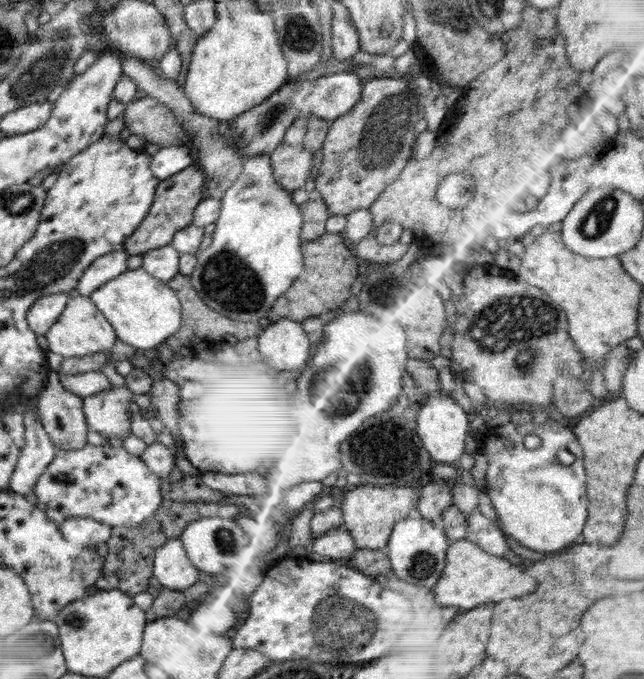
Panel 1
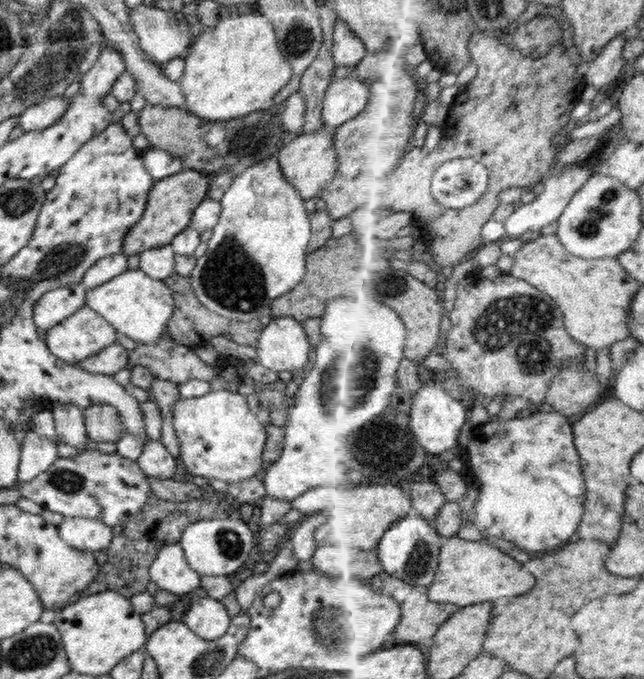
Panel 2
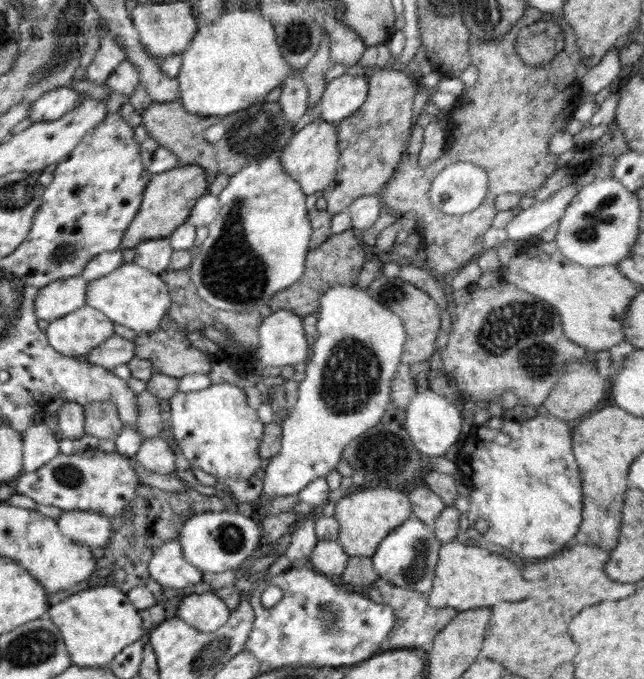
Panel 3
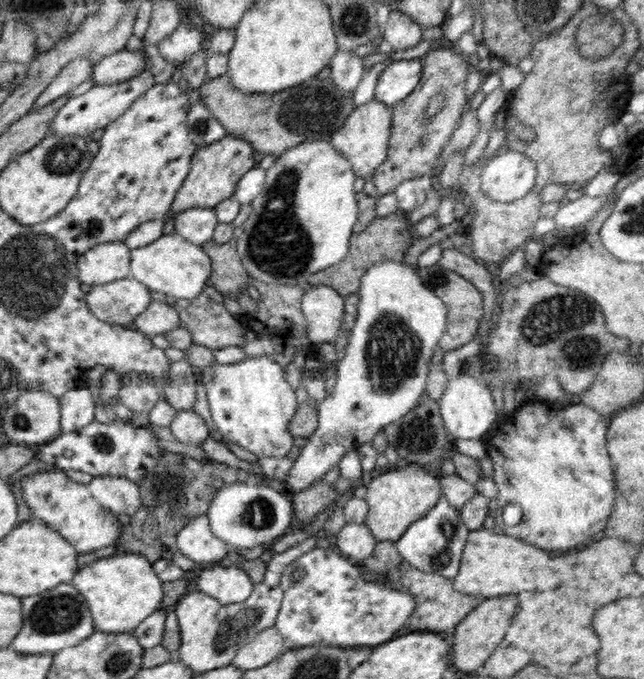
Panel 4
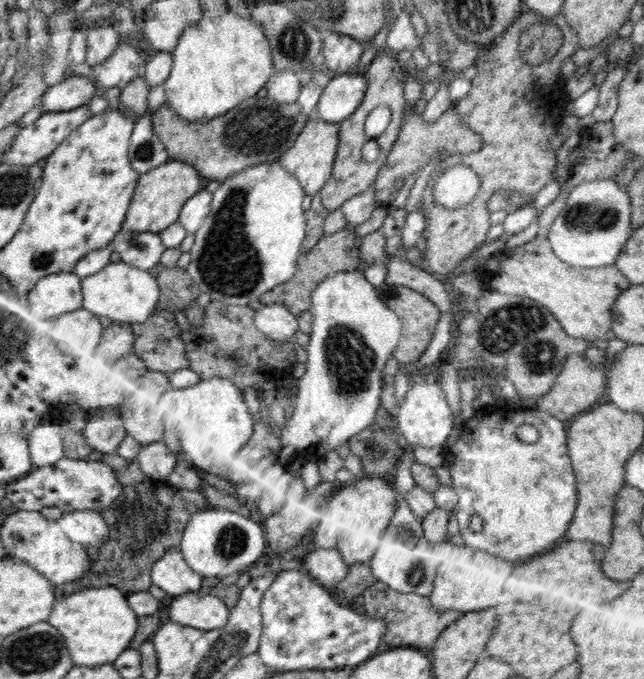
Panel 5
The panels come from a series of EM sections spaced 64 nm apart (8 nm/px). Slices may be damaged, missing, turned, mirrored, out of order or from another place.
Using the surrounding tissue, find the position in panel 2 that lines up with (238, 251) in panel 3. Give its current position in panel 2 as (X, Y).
(238, 256)

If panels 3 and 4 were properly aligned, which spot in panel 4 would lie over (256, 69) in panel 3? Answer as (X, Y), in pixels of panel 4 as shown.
(311, 46)

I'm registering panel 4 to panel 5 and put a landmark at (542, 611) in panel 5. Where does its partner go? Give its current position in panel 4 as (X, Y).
(563, 600)

